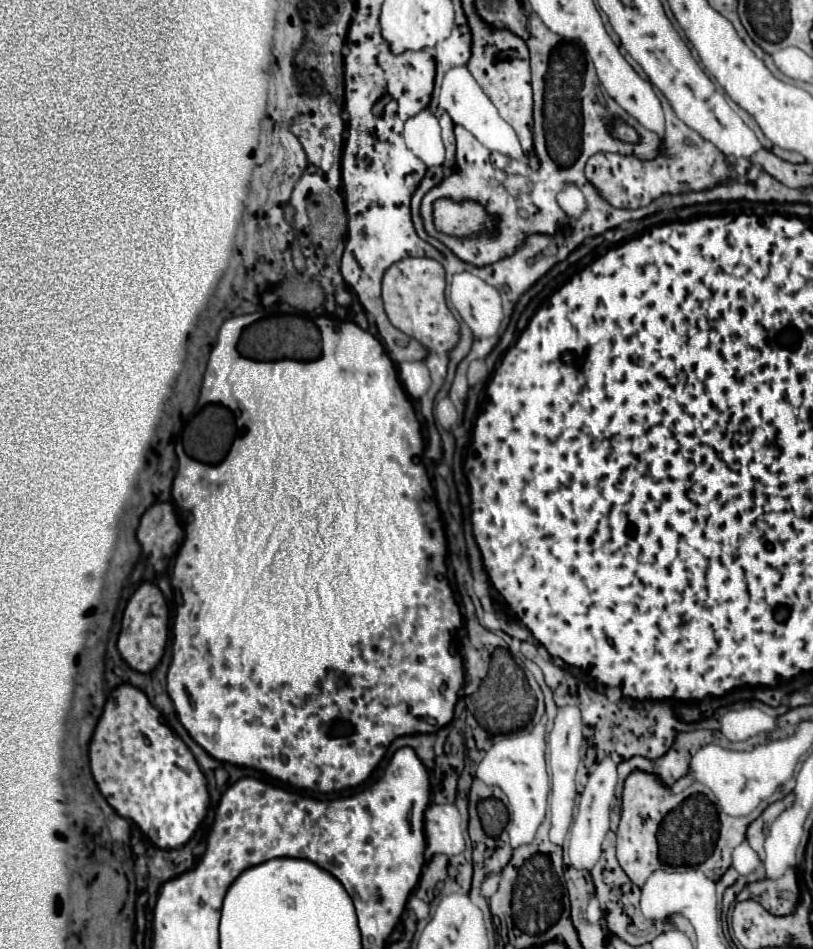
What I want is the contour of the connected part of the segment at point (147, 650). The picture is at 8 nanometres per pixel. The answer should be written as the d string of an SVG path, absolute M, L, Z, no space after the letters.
M142 583L136 589L136 593L130 597L130 601L124 609L124 617L122 617L118 651L124 657L124 661L140 673L150 673L158 665L158 661L164 655L164 647L166 647L166 639L168 639L168 619L154 615L156 613L154 609L168 609L166 599L154 583Z

